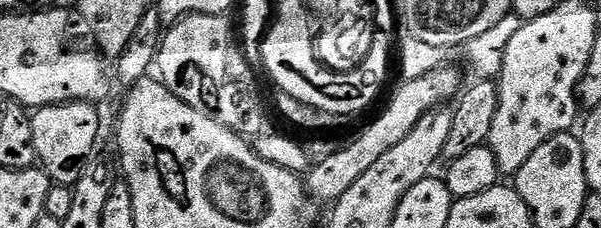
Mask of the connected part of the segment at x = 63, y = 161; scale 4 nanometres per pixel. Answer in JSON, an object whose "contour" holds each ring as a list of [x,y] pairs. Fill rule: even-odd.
{"contour":[[[88,101],[39,108],[32,117],[32,139],[36,139],[38,165],[58,187],[73,187],[83,177],[86,160],[94,153],[98,141],[98,113]]]}

